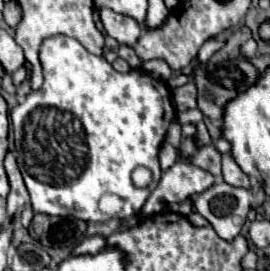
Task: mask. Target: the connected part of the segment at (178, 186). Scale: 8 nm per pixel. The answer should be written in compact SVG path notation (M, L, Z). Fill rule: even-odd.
M177 161L151 192L143 209L135 217L149 217L161 212L170 203L179 203L189 199L191 195L199 195L213 185L213 175L195 167Z

